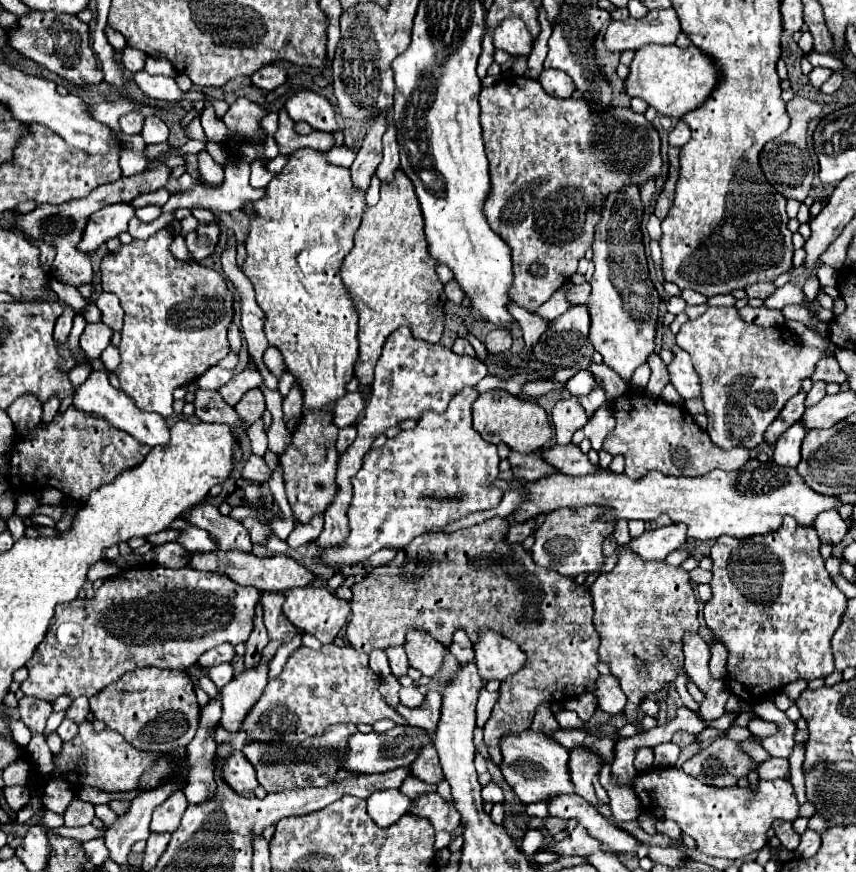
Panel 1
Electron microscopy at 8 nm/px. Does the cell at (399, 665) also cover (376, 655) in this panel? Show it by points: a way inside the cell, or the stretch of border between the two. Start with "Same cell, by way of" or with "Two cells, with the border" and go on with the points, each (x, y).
Two cells, with the border (384, 650), (384, 653), (386, 653), (389, 661), (390, 669), (392, 669), (392, 674)

